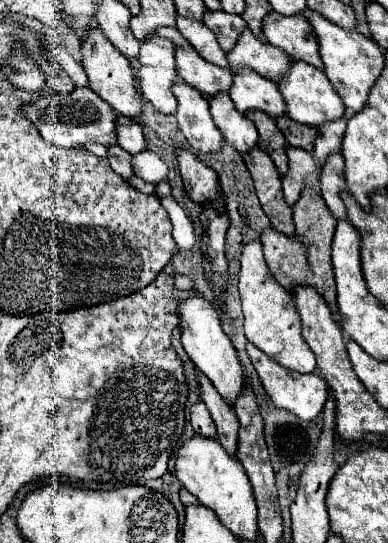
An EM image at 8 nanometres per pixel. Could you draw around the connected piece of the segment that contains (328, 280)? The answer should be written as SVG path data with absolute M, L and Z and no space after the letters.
M307 186L303 190L301 198L297 200L297 204L293 206L293 220L295 220L295 228L297 228L295 238L299 240L299 244L303 248L299 248L299 244L291 242L289 236L283 236L281 232L275 232L273 228L267 228L261 234L261 244L263 244L267 266L273 272L273 276L281 282L281 286L285 290L289 290L289 294L293 294L295 286L313 286L313 288L317 288L317 292L329 304L331 312L333 312L333 318L339 320L339 316L337 316L337 300L335 300L333 266L331 266L331 240L333 240L333 234L335 234L337 220L325 208L321 196L317 194L317 190L313 186Z

